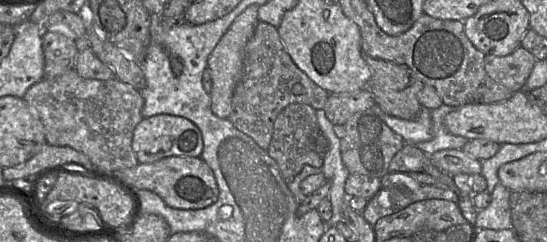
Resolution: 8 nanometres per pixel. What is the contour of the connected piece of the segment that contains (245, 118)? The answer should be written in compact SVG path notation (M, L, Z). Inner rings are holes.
M259 21L255 32L244 51L243 74L237 83L232 97L232 112L228 119L241 132L251 137L257 145L267 151L272 140L274 122L279 113L291 104L307 104L315 110L324 108L330 93L316 85L297 65L286 51L278 29Z

